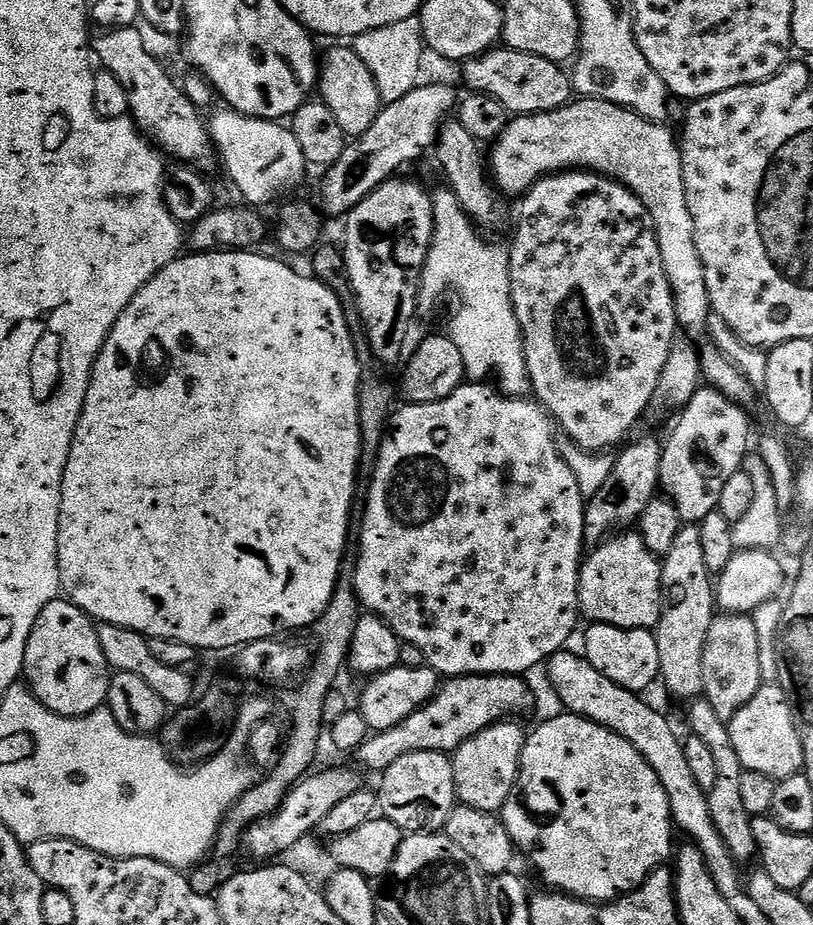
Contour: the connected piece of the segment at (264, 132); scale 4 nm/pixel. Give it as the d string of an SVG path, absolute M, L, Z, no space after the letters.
M227 106L209 115L208 132L224 168L245 199L245 203L263 208L294 191L304 180L308 163L292 130L279 121L254 119Z

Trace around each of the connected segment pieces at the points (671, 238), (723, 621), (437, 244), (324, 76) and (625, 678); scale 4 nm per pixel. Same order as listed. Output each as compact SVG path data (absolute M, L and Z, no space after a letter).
M576 98L553 112L539 112L533 116L516 116L509 119L503 132L491 145L490 176L497 188L505 197L523 197L539 180L557 172L569 170L587 170L599 172L619 184L625 184L646 206L652 219L652 225L658 238L658 246L662 250L662 262L666 270L666 278L670 284L674 300L674 314L679 331L684 332L692 340L700 340L708 332L708 316L713 315L710 306L710 294L706 294L706 270L702 266L702 258L698 254L698 246L694 242L694 222L690 218L690 210L686 202L686 186L682 178L682 158L677 137L660 122L642 118L636 112L611 104L608 100L590 100Z
M720 614L706 634L706 646L702 654L703 699L714 706L714 714L724 721L730 721L761 686L758 666L758 635L751 615Z
M441 186L434 192L432 209L434 234L424 263L424 272L420 275L419 307L434 307L440 300L440 291L449 288L460 299L460 305L457 306L456 313L452 316L452 325L446 328L446 332L462 353L467 379L484 382L491 378L505 397L527 397L530 392L528 367L524 357L524 339L512 305L509 249L505 245L503 248L500 244L491 244L480 237L483 235L468 219L451 188Z
M348 46L348 48L332 48L325 56L323 53L319 65L319 99L334 114L338 126L342 126L345 137L355 138L366 134L366 130L374 126L374 118L378 118L382 107L378 86L374 82L374 74L370 74L366 62L358 58L355 47Z
M589 623L587 627L588 629L584 632L582 655L590 662L590 666L594 666L594 670L598 670L598 674L606 674L610 682L637 694L647 693L647 688L660 680L658 642L655 631L594 623Z

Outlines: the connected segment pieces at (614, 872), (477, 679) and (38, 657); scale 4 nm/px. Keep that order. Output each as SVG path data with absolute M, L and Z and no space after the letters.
M563 715L556 716L553 720L538 725L533 732L527 733L524 749L520 755L520 773L516 775L516 785L510 798L504 803L502 819L513 845L519 851L521 848L528 855L529 862L536 867L537 874L548 883L545 885L549 889L589 902L619 900L629 892L635 892L648 879L648 875L665 863L664 859L668 855L668 859L673 855L672 832L674 833L674 825L670 810L670 798L666 798L666 790L662 786L662 782L658 782L658 774L654 774L654 770L650 770L646 758L642 758L642 754L638 754L638 750L634 750L634 746L630 746L630 742L626 742L626 738L614 734L608 728L603 728L601 724L587 720L584 716Z
M523 675L454 676L445 679L437 687L435 696L417 706L410 718L398 722L398 726L390 730L369 735L364 745L355 751L355 763L361 769L369 768L375 774L383 774L391 764L406 754L451 754L462 746L462 742L474 738L474 734L486 730L492 724L511 721L519 712L524 712L531 706L532 692L524 680L527 679Z
M67 598L51 600L38 614L34 630L26 642L23 679L36 699L60 716L85 716L105 707L113 673L98 646L92 617Z

